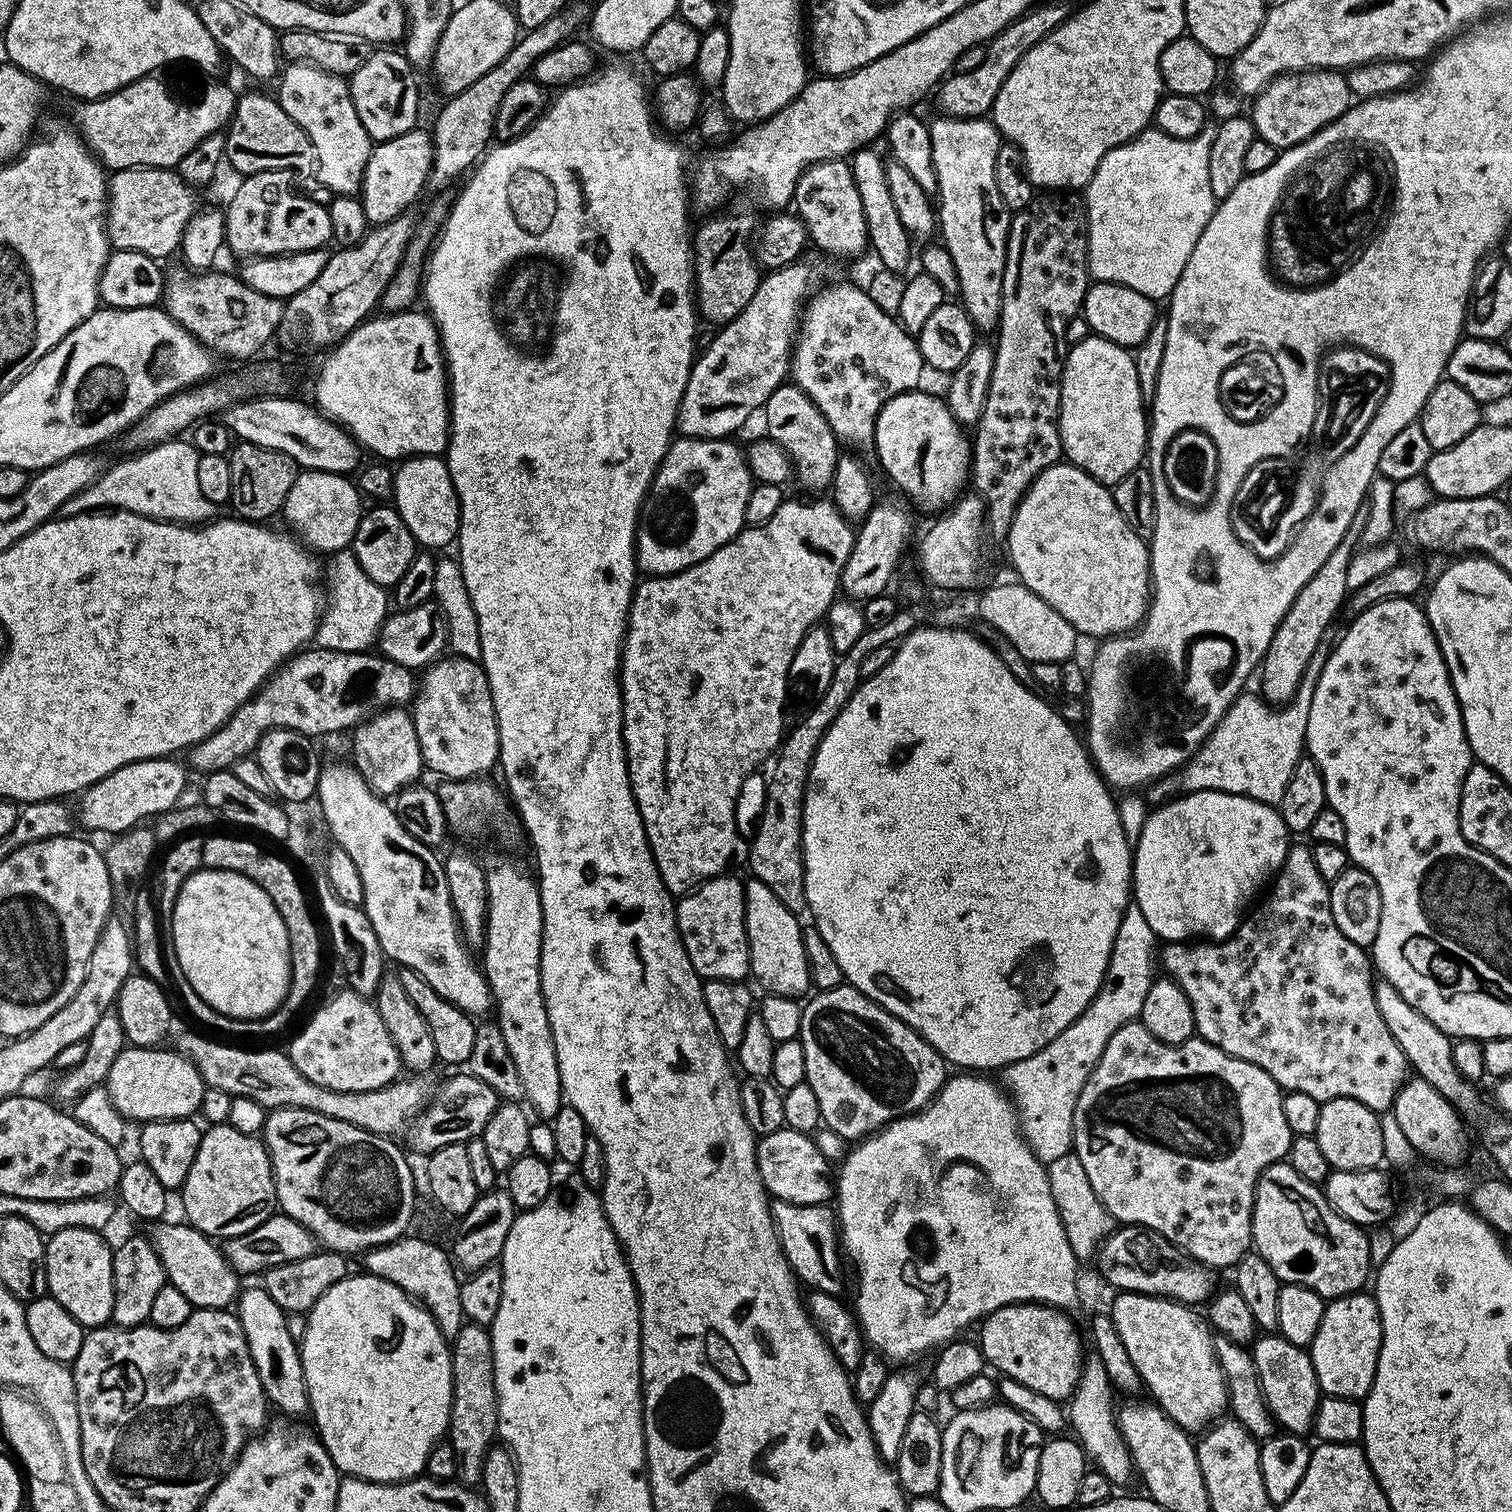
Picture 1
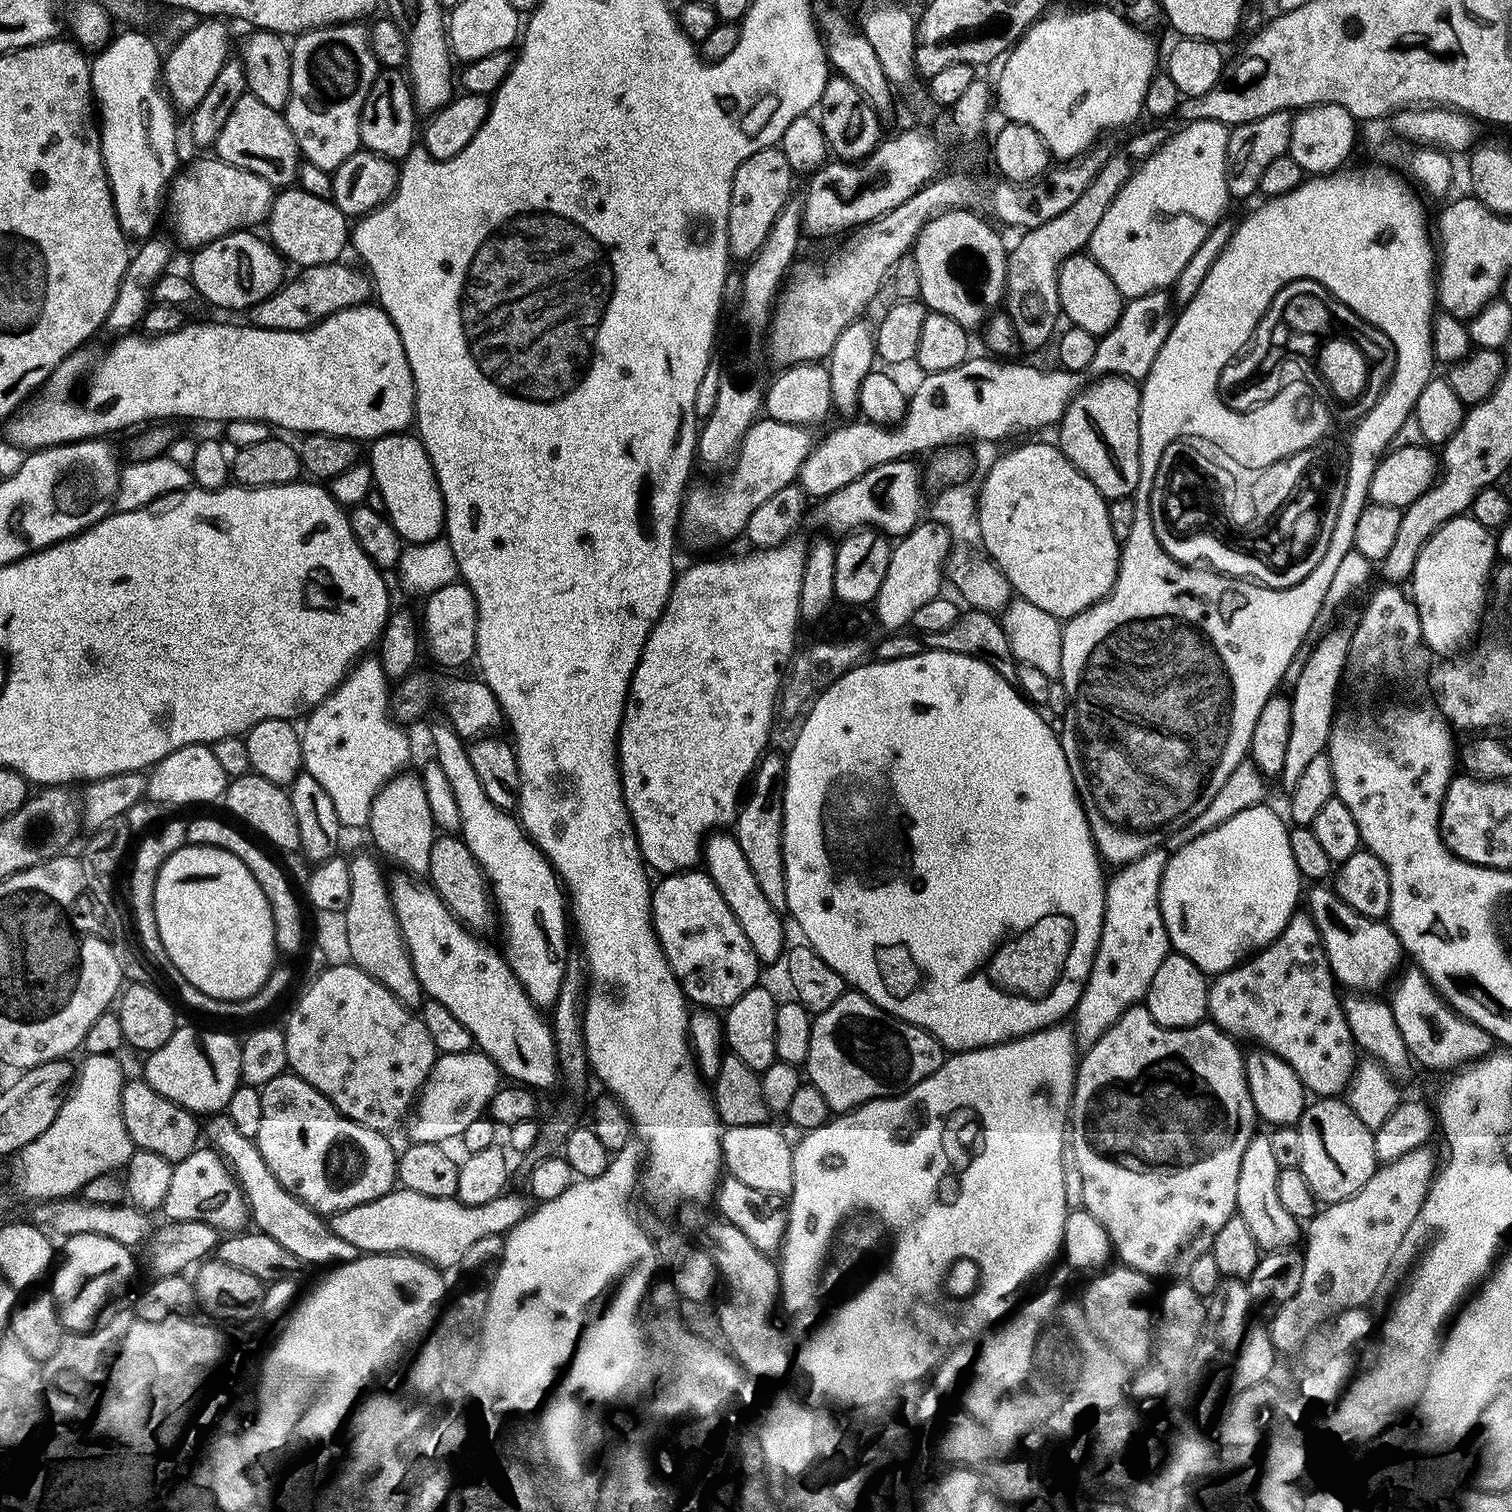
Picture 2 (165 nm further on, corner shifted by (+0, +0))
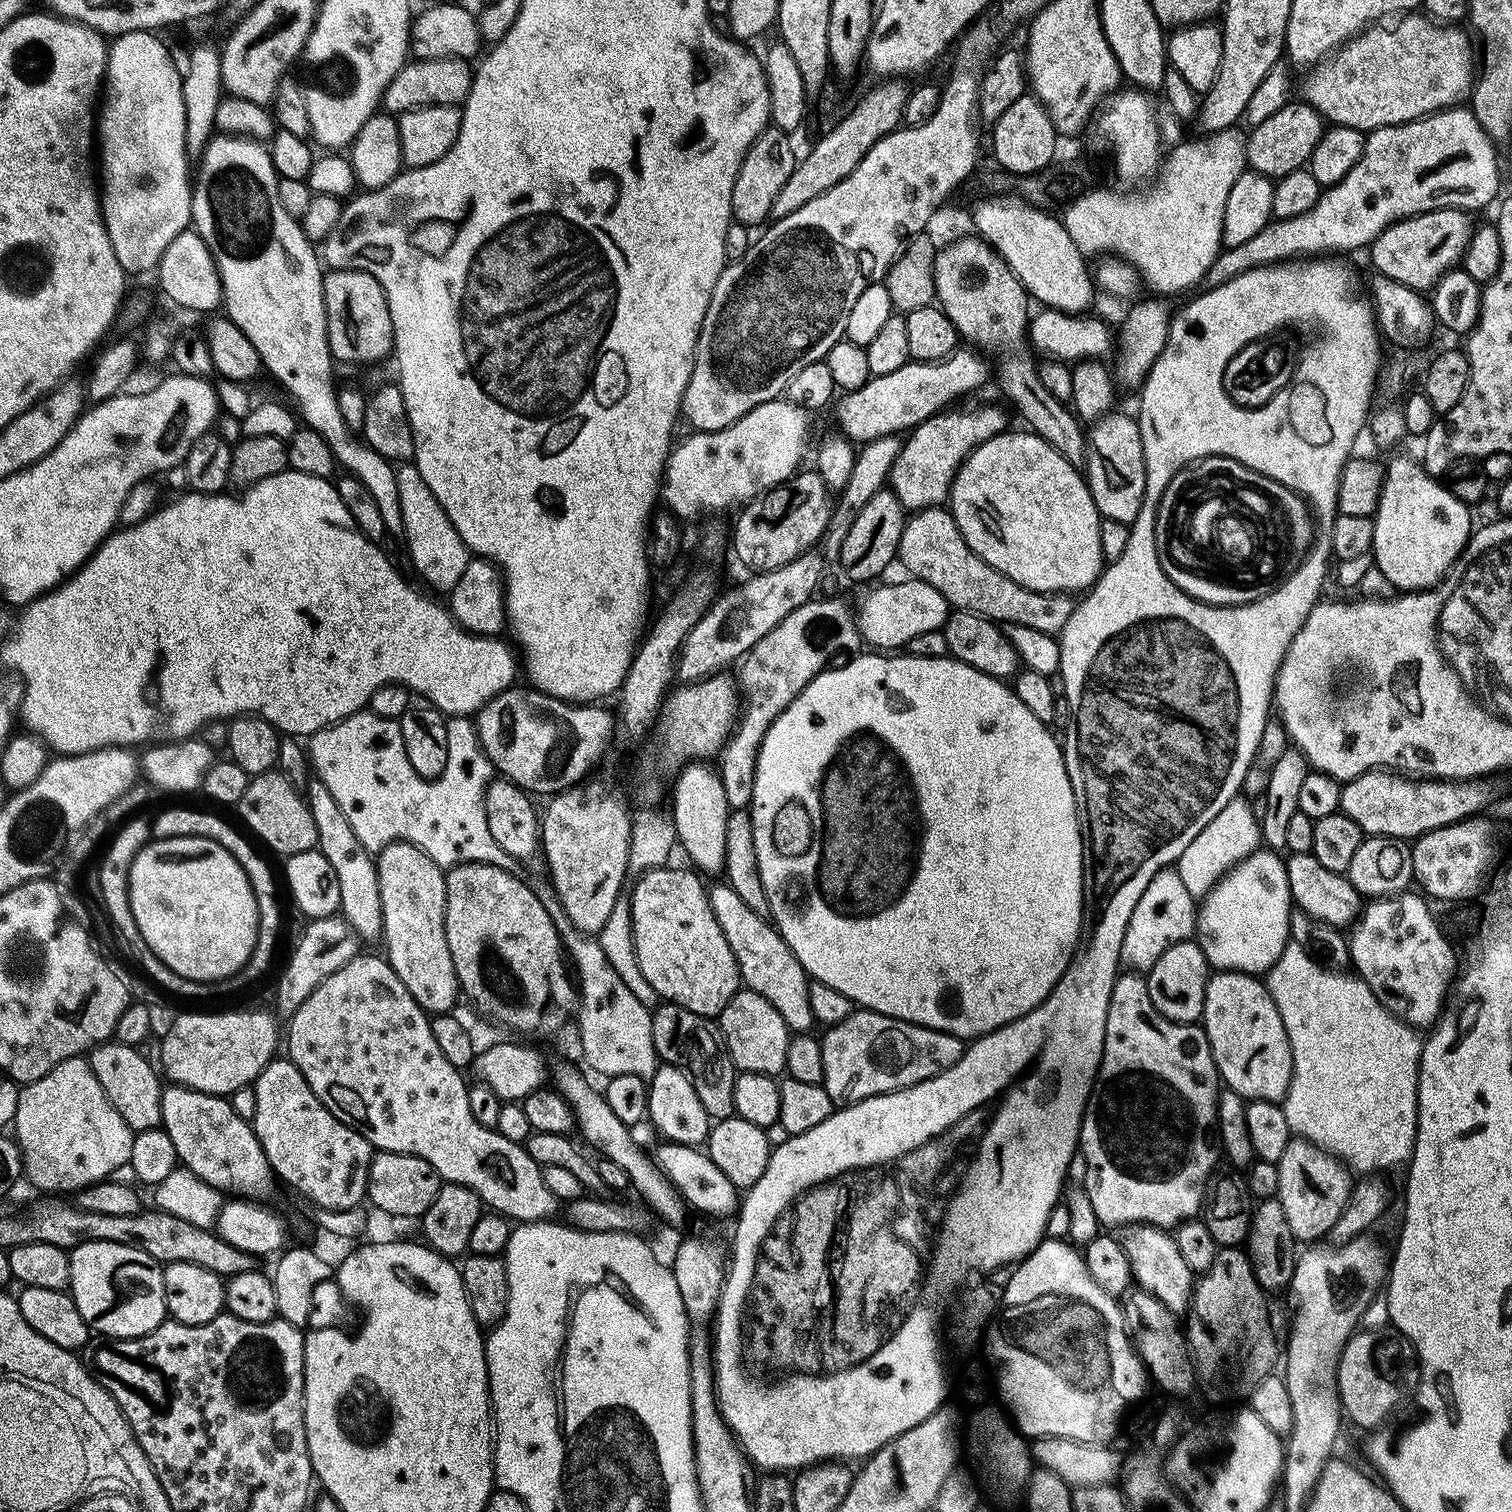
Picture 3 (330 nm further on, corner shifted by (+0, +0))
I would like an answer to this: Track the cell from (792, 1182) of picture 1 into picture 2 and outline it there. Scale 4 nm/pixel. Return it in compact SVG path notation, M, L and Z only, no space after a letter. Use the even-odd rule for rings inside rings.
M771 1123L725 1127L720 1145L724 1155L723 1167L727 1175L738 1178L738 1182L746 1182L746 1186L754 1186L754 1190L762 1190L766 1194L787 1197L791 1193L794 1182L792 1148L786 1138L782 1138L779 1127Z

